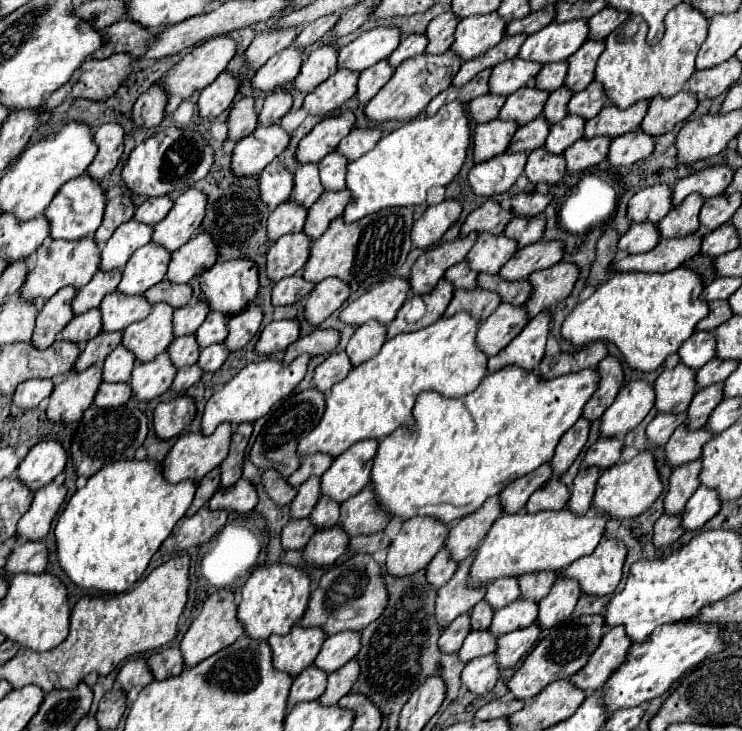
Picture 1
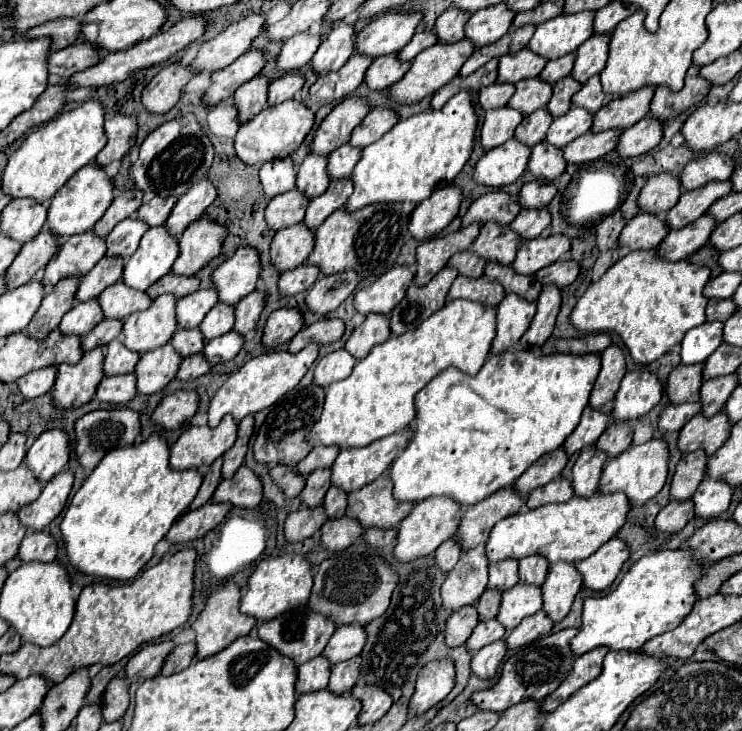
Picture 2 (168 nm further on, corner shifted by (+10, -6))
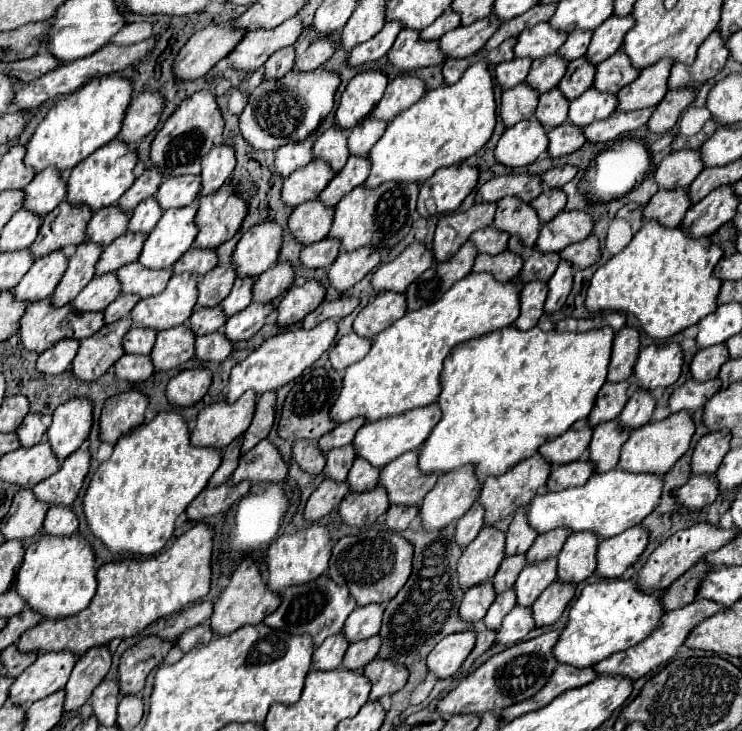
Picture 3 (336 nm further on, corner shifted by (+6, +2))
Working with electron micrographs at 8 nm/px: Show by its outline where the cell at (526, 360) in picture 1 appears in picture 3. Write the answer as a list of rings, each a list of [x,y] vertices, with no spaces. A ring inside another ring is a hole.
[[[561,260],[557,272],[549,278],[547,284],[549,284],[549,296],[545,302],[545,314],[551,314],[551,312],[557,312],[565,304],[565,300],[571,292],[573,264],[569,264],[567,260]]]

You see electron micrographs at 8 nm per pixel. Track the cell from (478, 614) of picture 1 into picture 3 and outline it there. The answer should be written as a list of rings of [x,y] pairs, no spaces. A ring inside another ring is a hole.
[[[525,554],[507,556],[507,558],[501,562],[501,566],[499,566],[499,570],[497,570],[495,578],[493,578],[495,592],[499,594],[499,592],[505,592],[507,588],[511,588],[511,586],[515,584],[515,580],[517,580],[517,576],[519,576],[519,572],[521,572],[521,568],[523,568],[525,564],[527,564]]]

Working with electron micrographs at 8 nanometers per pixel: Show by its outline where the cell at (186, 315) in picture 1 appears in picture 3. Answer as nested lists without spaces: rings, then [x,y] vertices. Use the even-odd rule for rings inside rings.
[[[233,264],[215,266],[213,270],[209,270],[199,280],[197,306],[217,306],[217,304],[221,304],[229,296],[235,278],[237,278],[237,274],[235,274]]]

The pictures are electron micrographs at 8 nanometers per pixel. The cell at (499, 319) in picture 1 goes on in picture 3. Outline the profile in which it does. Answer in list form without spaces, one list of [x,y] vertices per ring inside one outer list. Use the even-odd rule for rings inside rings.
[[[529,282],[521,290],[521,316],[515,320],[515,328],[529,330],[543,316],[543,304],[547,298],[547,282]]]

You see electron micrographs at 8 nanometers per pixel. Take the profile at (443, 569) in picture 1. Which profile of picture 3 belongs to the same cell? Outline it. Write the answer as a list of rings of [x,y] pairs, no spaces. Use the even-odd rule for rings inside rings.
[[[475,502],[469,512],[465,512],[465,516],[461,516],[461,520],[457,522],[457,532],[455,532],[455,542],[465,550],[469,546],[471,540],[475,540],[475,536],[479,534],[479,530],[483,528],[483,520],[485,520],[485,512],[483,506],[479,502]]]

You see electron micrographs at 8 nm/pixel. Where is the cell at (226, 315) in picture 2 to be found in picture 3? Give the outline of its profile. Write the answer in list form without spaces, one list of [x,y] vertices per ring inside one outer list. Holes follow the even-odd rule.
[[[237,278],[233,284],[231,294],[227,296],[225,302],[221,302],[221,308],[227,316],[233,316],[241,310],[245,310],[251,300],[253,300],[253,288],[251,284],[255,284],[255,278]]]

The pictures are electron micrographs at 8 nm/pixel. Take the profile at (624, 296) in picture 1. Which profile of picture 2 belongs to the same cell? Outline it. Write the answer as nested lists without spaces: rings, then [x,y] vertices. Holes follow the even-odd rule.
[[[655,250],[629,252],[601,280],[587,288],[569,314],[569,320],[585,334],[619,334],[633,362],[647,366],[679,344],[687,330],[705,322],[707,298],[703,298],[703,286],[707,280],[709,268],[705,266],[695,266],[687,260],[665,262]]]

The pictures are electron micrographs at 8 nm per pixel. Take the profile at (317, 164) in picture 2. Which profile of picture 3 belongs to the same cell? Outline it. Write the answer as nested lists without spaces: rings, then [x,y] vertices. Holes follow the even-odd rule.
[[[331,126],[329,130],[325,130],[313,146],[313,158],[329,160],[335,172],[339,172],[345,166],[349,156],[351,154],[347,148],[347,130],[337,128],[337,126]]]

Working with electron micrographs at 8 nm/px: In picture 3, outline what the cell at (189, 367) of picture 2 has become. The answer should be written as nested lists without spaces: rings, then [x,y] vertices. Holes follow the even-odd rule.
[[[211,332],[205,336],[197,336],[195,356],[203,362],[223,362],[233,350],[233,342],[225,340],[225,334]]]

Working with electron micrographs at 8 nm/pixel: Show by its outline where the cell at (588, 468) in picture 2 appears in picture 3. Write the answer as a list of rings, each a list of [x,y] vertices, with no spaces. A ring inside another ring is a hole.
[[[619,420],[595,426],[593,440],[589,444],[591,460],[595,462],[595,472],[607,472],[617,466],[621,446],[627,442],[629,434],[631,434],[629,428],[623,428]]]

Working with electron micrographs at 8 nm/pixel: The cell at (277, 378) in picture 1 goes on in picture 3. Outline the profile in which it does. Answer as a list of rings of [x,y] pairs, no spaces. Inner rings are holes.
[[[325,320],[311,330],[287,328],[285,332],[265,340],[259,348],[255,348],[243,362],[239,362],[231,370],[227,402],[235,402],[245,390],[255,390],[257,394],[263,394],[295,380],[297,376],[303,374],[305,368],[309,368],[315,360],[319,360],[323,352],[329,350],[335,336],[337,336],[337,320]]]

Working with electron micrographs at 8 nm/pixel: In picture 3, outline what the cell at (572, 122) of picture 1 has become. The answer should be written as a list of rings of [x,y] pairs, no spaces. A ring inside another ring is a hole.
[[[595,88],[585,90],[579,98],[575,98],[569,106],[569,122],[575,126],[589,126],[591,122],[609,118],[617,108],[617,94],[599,92]]]

